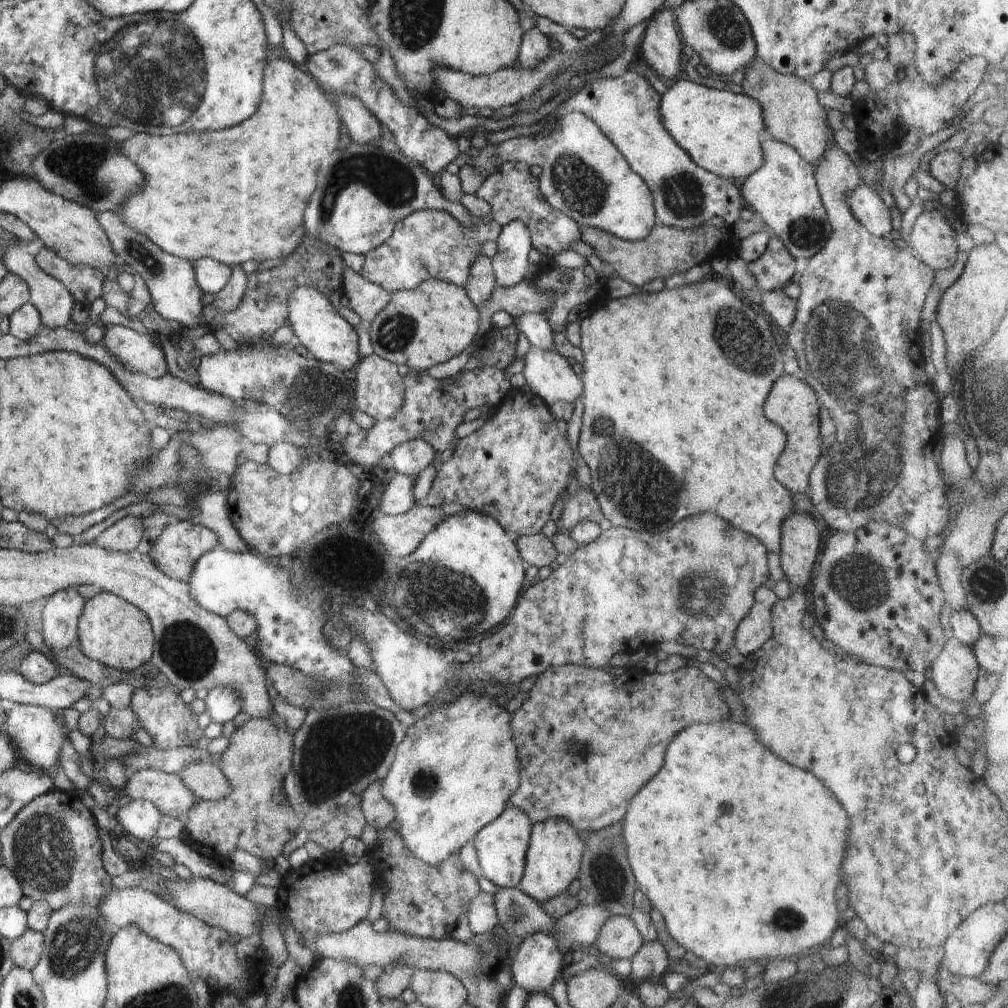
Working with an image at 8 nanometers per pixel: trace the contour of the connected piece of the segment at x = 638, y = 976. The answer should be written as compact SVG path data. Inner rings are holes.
M643 942L639 951L630 959L631 975L637 982L659 980L668 970L670 958L660 942Z

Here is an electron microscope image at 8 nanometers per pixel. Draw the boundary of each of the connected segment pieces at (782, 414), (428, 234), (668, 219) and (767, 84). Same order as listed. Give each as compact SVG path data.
M788 374L780 375L776 384L772 386L768 398L766 398L766 404L764 404L766 418L770 422L778 424L788 436L788 446L774 468L774 476L792 494L796 492L802 494L808 490L809 474L822 452L819 408L818 395L812 386L805 379L799 379L795 375Z
M419 209L396 223L391 237L365 255L360 270L364 282L377 284L391 293L412 290L430 279L444 280L465 288L470 266L480 254L482 242L496 242L503 226L492 220L479 220L468 228L446 211Z
M630 68L628 69L625 74L619 77L599 77L590 86L584 86L580 92L576 92L574 96L564 100L558 108L558 117L548 122L545 132L554 130L556 124L558 124L558 119L574 112L574 110L586 114L602 130L602 134L620 150L622 156L628 161L630 168L644 180L646 186L650 189L658 223L678 228L678 230L688 230L689 228L696 228L700 224L709 223L713 216L718 216L732 226L739 219L740 211L744 207L740 190L732 180L716 176L716 174L712 174L712 172L708 172L708 170L704 170L704 168L692 162L688 153L678 146L678 143L668 134L664 124L662 124L662 117L660 116L662 95L644 76L640 76L638 72L634 72Z
M755 59L741 85L744 94L757 100L762 107L766 124L765 134L792 146L806 162L810 162L816 168L822 162L824 152L834 144L834 139L833 129L827 121L828 110L820 105L818 94L812 88L810 80L780 74L766 66L762 60Z

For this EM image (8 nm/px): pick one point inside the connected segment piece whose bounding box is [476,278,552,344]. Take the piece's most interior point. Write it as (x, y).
(515, 300)

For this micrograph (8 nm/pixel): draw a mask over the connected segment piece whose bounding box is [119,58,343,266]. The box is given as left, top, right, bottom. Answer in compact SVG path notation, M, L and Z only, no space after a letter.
M280 58L268 60L263 70L263 90L262 102L260 102L260 108L256 110L256 114L234 128L220 130L220 132L178 134L178 136L152 136L150 133L134 133L127 142L123 142L120 148L122 148L124 156L138 166L142 176L144 176L144 182L128 196L126 204L119 211L122 222L146 236L164 252L191 262L208 257L213 258L216 262L232 266L241 265L250 260L274 260L276 257L290 255L294 252L307 234L302 216L304 216L304 208L306 208L306 204L314 192L314 186L316 186L316 172L318 172L320 160L324 156L332 154L339 146L339 136L343 131L343 125L338 112L327 99L327 94L315 82L310 73L292 61L288 62L288 60Z

